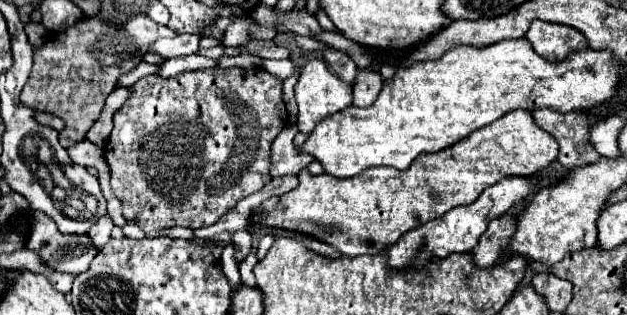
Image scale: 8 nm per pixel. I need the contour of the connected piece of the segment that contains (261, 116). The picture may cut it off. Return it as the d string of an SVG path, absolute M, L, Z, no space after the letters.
M210 68L200 72L186 72L178 74L174 78L160 78L160 76L144 76L134 86L128 88L130 96L122 104L122 108L114 114L114 130L104 144L104 158L110 166L112 174L112 190L122 200L124 206L124 218L134 220L144 232L160 230L160 228L172 228L172 226L184 226L184 228L202 228L214 224L220 216L224 216L228 210L236 206L236 202L244 196L250 196L258 192L264 184L268 184L270 178L270 146L272 140L280 134L280 130L288 122L288 112L282 102L282 82L268 74L262 68Z

